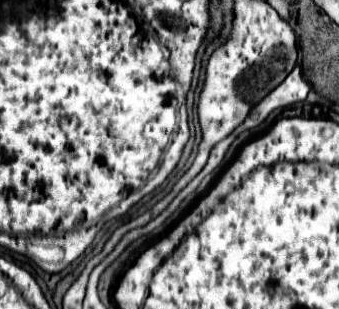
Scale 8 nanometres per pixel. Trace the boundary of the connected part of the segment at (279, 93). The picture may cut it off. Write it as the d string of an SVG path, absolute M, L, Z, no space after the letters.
M295 66L293 72L265 100L261 100L261 104L255 104L255 108L251 108L249 116L245 118L245 122L237 130L249 130L249 128L259 126L275 108L285 108L289 104L303 102L307 98L309 90L311 90L311 86L303 78L301 68Z

